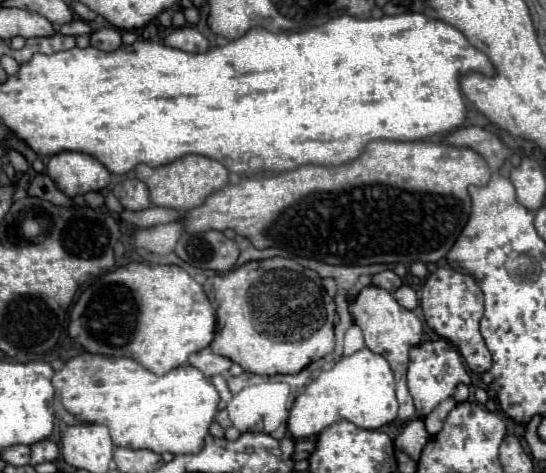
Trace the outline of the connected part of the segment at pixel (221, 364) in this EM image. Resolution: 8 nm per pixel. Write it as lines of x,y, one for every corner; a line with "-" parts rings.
206,347
206,349
200,349
198,353
192,353
190,359
188,359
188,363
190,363
192,367
200,369
206,377
224,375
224,373
228,373
228,369
230,369
230,365
232,365
230,359
212,353
208,347

